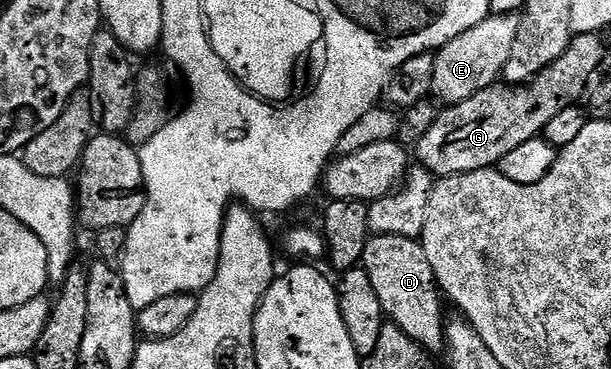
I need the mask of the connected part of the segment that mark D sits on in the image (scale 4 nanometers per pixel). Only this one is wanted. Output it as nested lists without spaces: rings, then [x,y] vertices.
[[[372,235],[365,246],[361,266],[369,274],[369,282],[373,282],[373,291],[381,302],[384,317],[405,330],[405,334],[427,352],[442,353],[445,348],[444,301],[422,243],[413,238]]]

